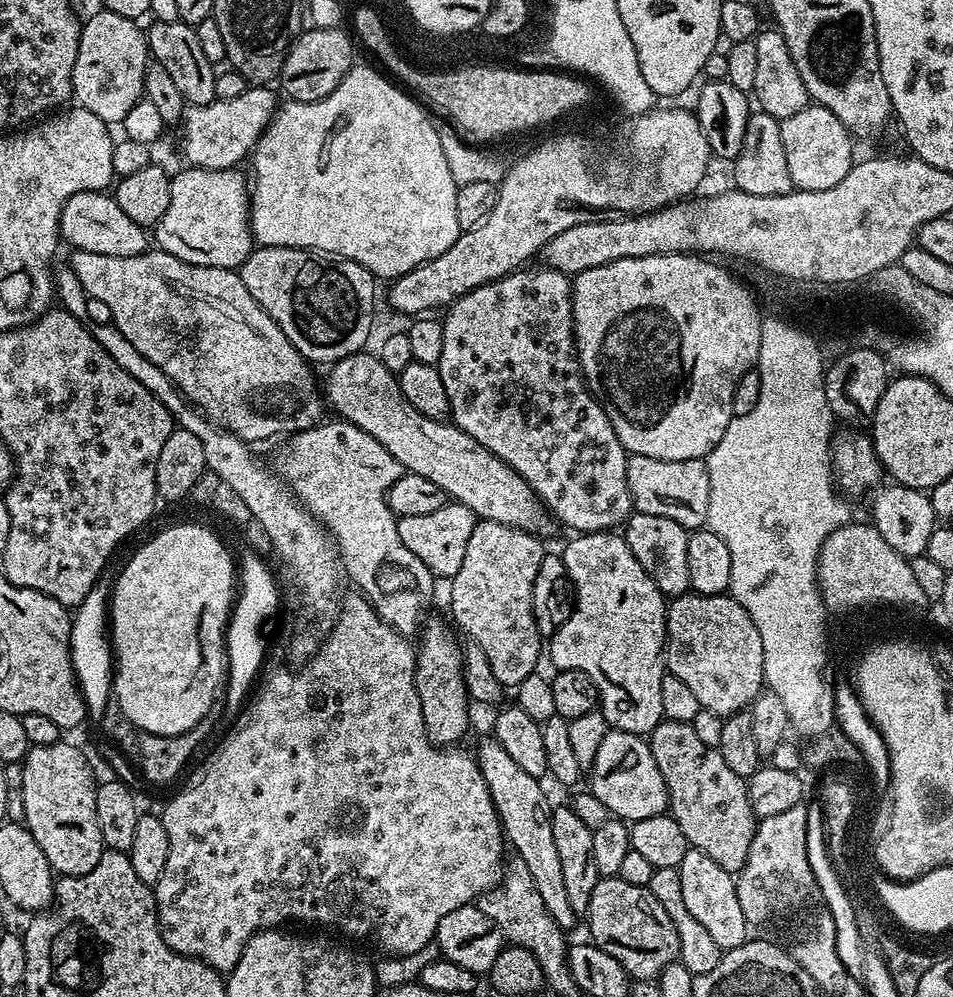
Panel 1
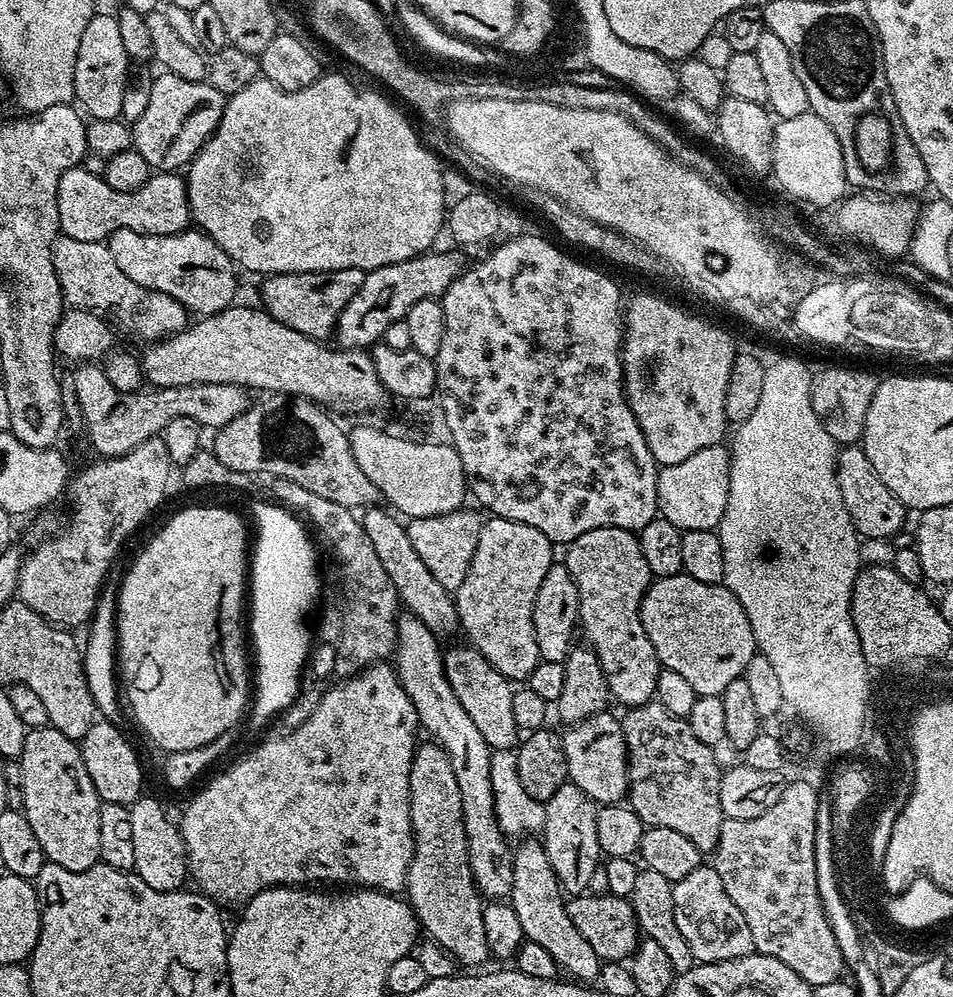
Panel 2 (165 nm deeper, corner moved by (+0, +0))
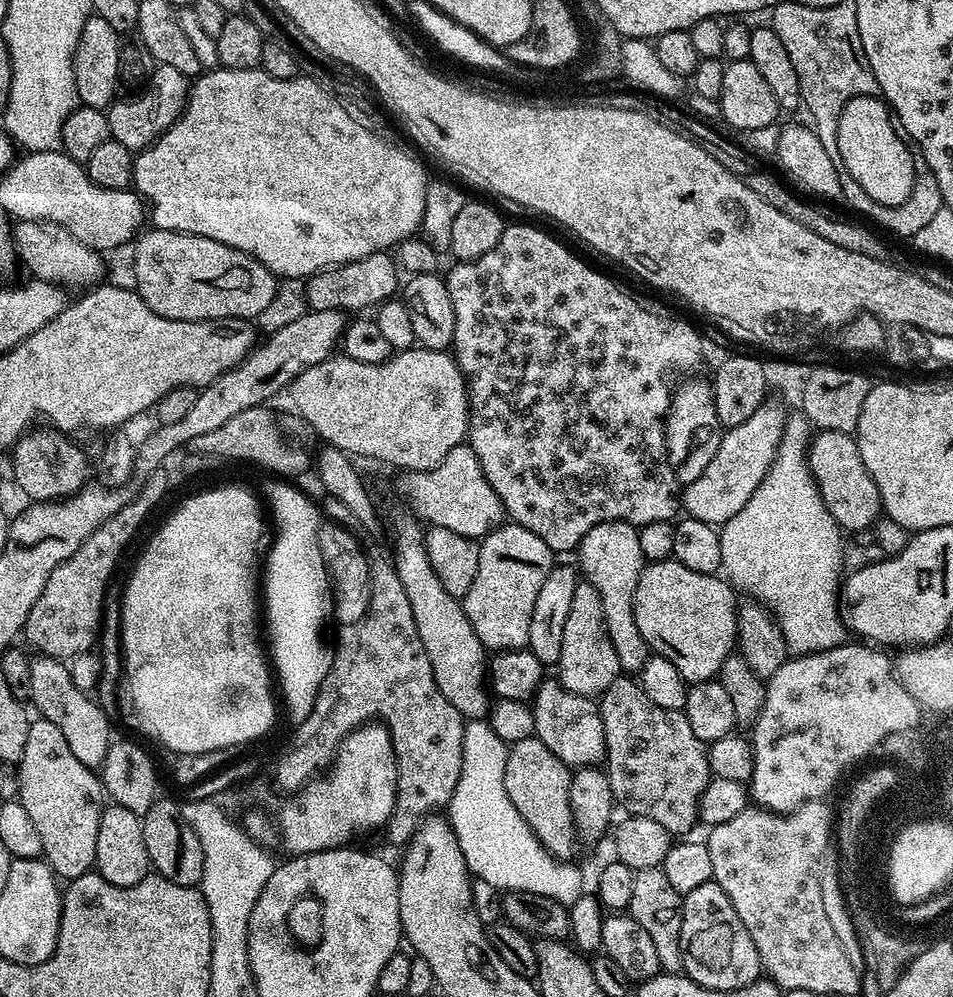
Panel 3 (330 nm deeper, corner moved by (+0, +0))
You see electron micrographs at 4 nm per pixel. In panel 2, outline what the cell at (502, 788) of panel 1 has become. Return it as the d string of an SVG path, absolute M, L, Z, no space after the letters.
M539 839L527 840L520 842L525 844L517 843L514 848L512 858L514 882L510 897L514 914L518 914L518 922L522 922L524 939L542 946L553 958L559 971L564 974L569 972L572 975L569 977L573 981L595 981L600 975L601 958L598 954L594 954L594 946L590 946L590 942L582 938L581 932L574 927L574 922L570 922L565 897L562 895L560 883L556 881L543 843Z

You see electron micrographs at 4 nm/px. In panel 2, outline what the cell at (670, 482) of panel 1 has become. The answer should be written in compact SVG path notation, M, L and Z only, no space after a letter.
M723 443L690 454L686 462L663 465L656 474L659 515L684 532L690 530L719 529L720 519L726 510L726 498L730 494L730 466L732 457Z

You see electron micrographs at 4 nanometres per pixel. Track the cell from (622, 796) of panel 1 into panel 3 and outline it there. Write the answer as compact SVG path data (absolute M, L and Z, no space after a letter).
M545 678L531 701L535 739L541 740L563 764L575 770L596 766L605 759L604 727L599 703L593 697L579 696L560 685L559 679Z

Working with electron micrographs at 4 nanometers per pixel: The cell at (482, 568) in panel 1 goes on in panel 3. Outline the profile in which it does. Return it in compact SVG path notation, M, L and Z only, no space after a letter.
M505 522L499 528L492 529L487 536L479 541L480 553L478 554L478 574L474 574L474 582L470 586L470 590L462 598L464 613L470 622L470 626L474 626L474 634L478 634L478 638L485 646L485 649L497 652L517 652L520 648L527 648L528 639L530 638L530 614L534 614L534 602L538 598L538 590L542 590L542 582L546 582L546 574L550 574L550 570L554 566L554 553L550 546L546 546L546 542L542 542L542 538L538 538L538 534L534 534L530 530L526 530L518 523Z

